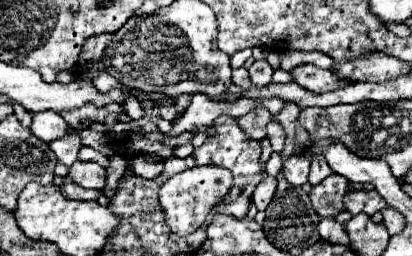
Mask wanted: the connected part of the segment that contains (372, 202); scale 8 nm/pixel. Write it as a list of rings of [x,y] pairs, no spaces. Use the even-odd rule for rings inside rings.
[[[350,189],[346,195],[344,195],[344,209],[350,211],[352,215],[358,215],[358,213],[366,213],[366,215],[374,215],[378,213],[380,209],[388,207],[386,201],[378,195],[378,191],[364,191],[364,189]]]

